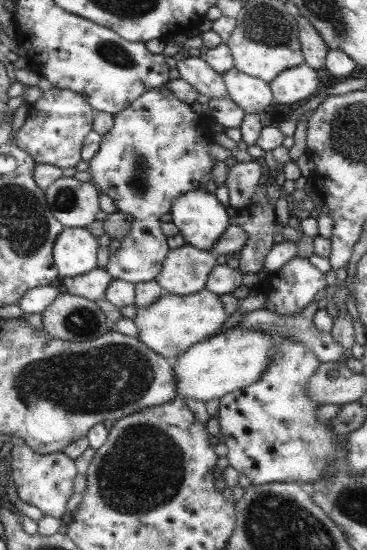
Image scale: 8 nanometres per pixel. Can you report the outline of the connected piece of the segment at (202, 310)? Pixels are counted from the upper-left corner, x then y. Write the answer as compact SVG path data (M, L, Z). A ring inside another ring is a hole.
M203 288L200 292L184 296L163 293L147 307L137 306L132 321L137 328L137 340L161 354L161 357L173 359L189 347L220 334L220 328L227 318L218 296Z

